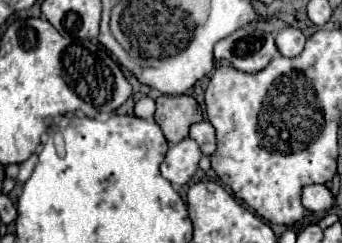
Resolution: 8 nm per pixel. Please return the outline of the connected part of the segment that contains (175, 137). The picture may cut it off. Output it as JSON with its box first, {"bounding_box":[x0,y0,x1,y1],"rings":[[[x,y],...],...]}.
{"bounding_box":[155,96,201,144],"rings":[[[159,96],[155,122],[161,126],[165,138],[173,144],[189,134],[193,122],[201,122],[201,110],[193,96]]]}

